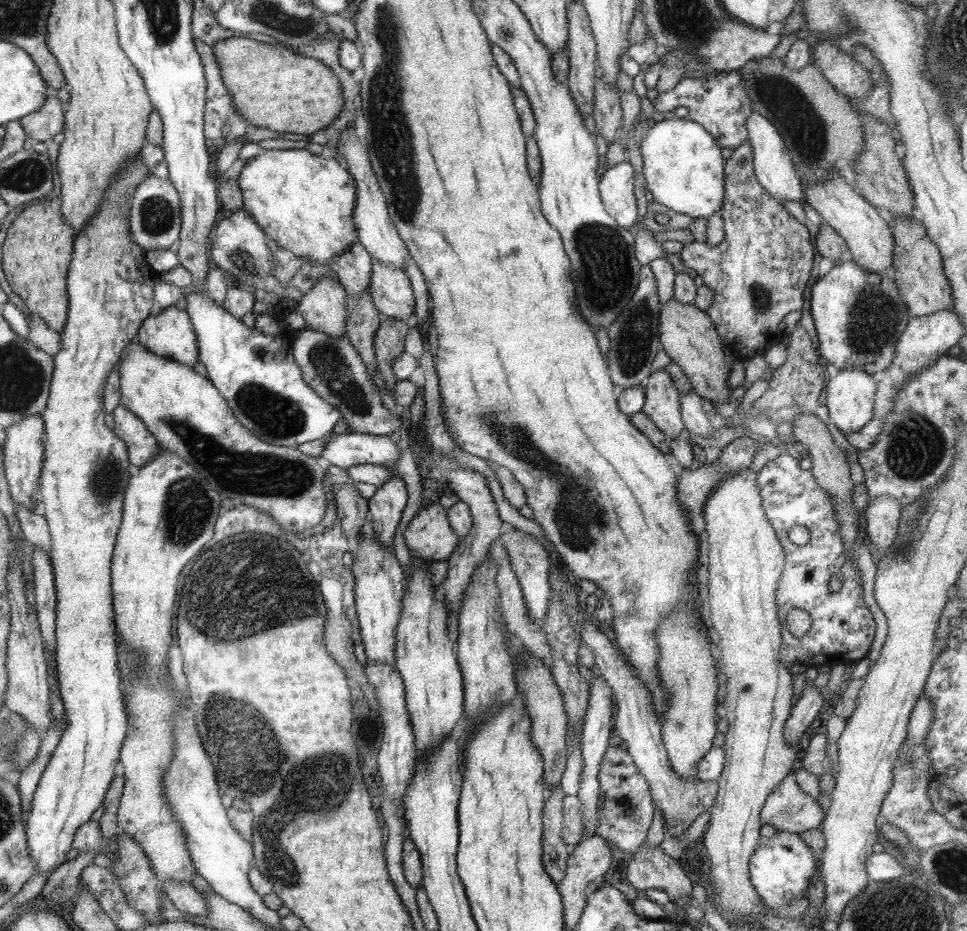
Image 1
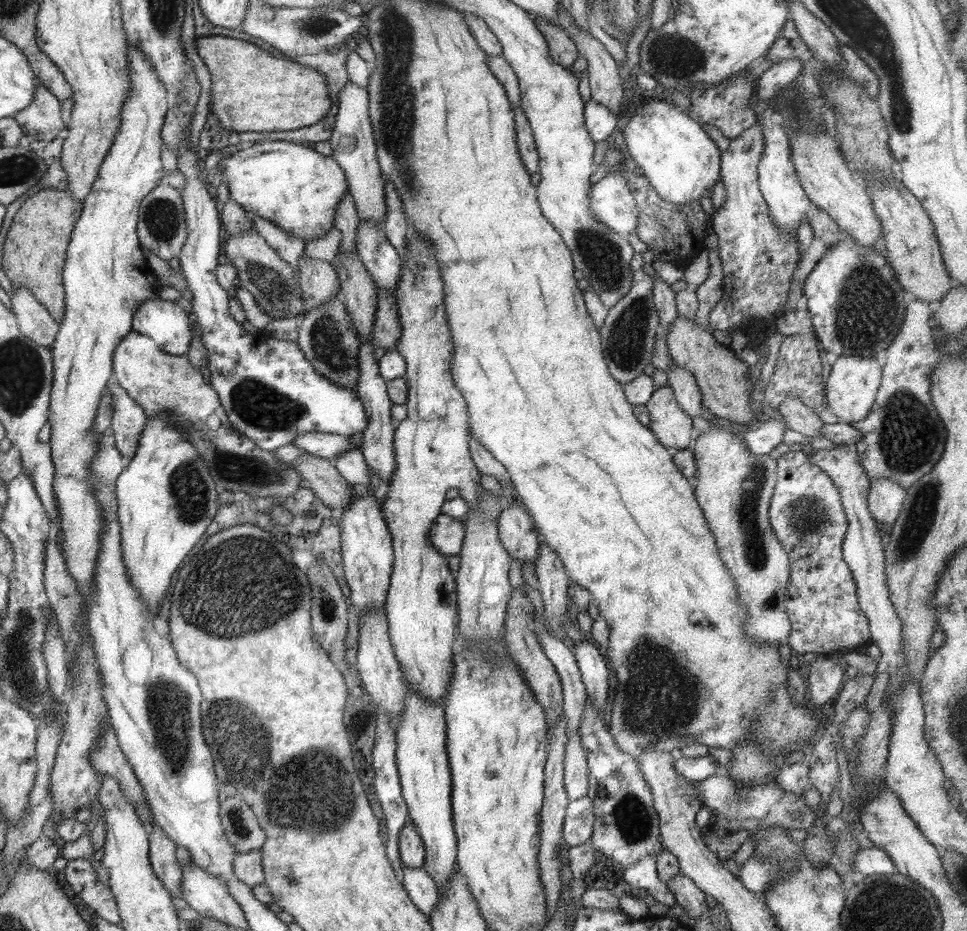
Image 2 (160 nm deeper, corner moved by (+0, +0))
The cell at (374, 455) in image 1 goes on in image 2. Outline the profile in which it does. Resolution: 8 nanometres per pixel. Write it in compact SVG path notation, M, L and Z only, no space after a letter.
M303 432L292 443L305 453L331 461L345 450L356 449L348 443L351 437L328 432Z

